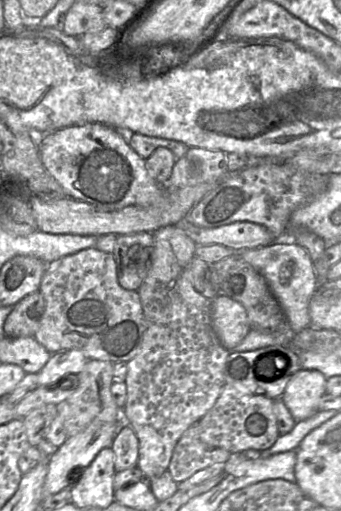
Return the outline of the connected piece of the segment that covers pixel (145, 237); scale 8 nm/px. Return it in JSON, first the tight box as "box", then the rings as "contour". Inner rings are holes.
{"box":[112,232,154,291],"contour":[[[151,232],[118,235],[112,255],[117,266],[119,284],[137,291],[152,262],[154,237]]]}

